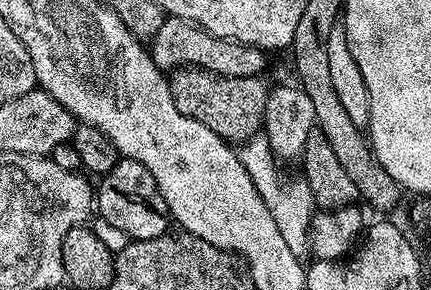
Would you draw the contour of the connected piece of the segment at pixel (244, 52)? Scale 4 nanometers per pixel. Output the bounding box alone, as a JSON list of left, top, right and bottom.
[150,17,268,78]

